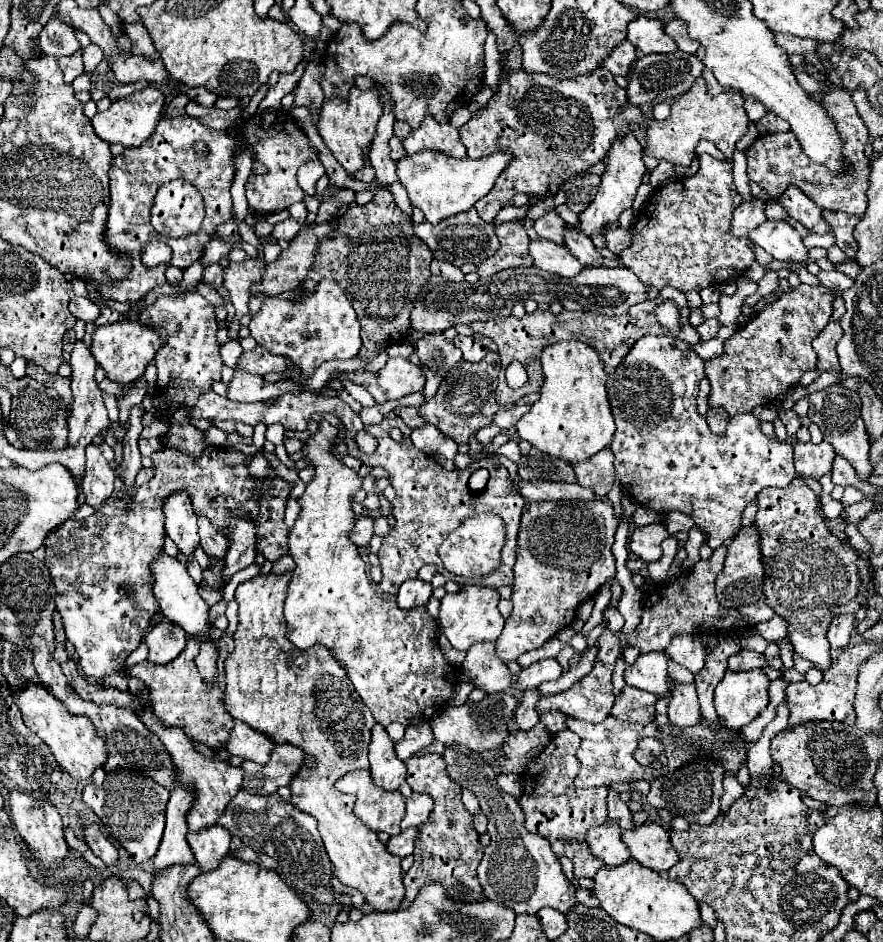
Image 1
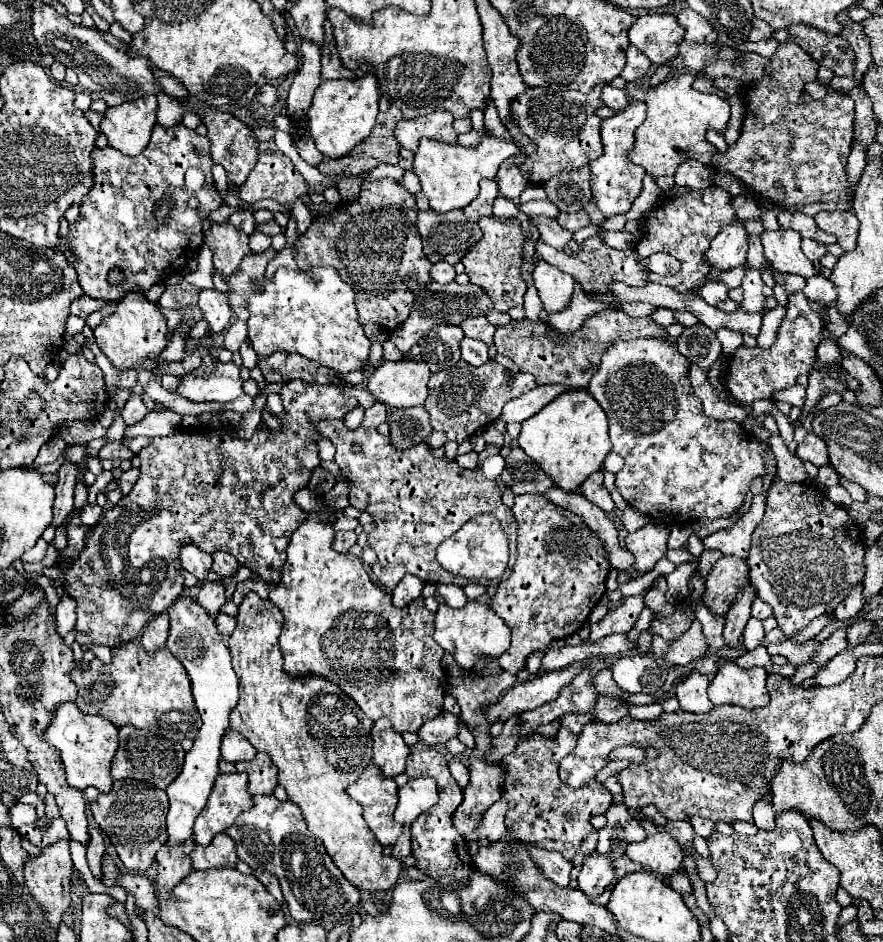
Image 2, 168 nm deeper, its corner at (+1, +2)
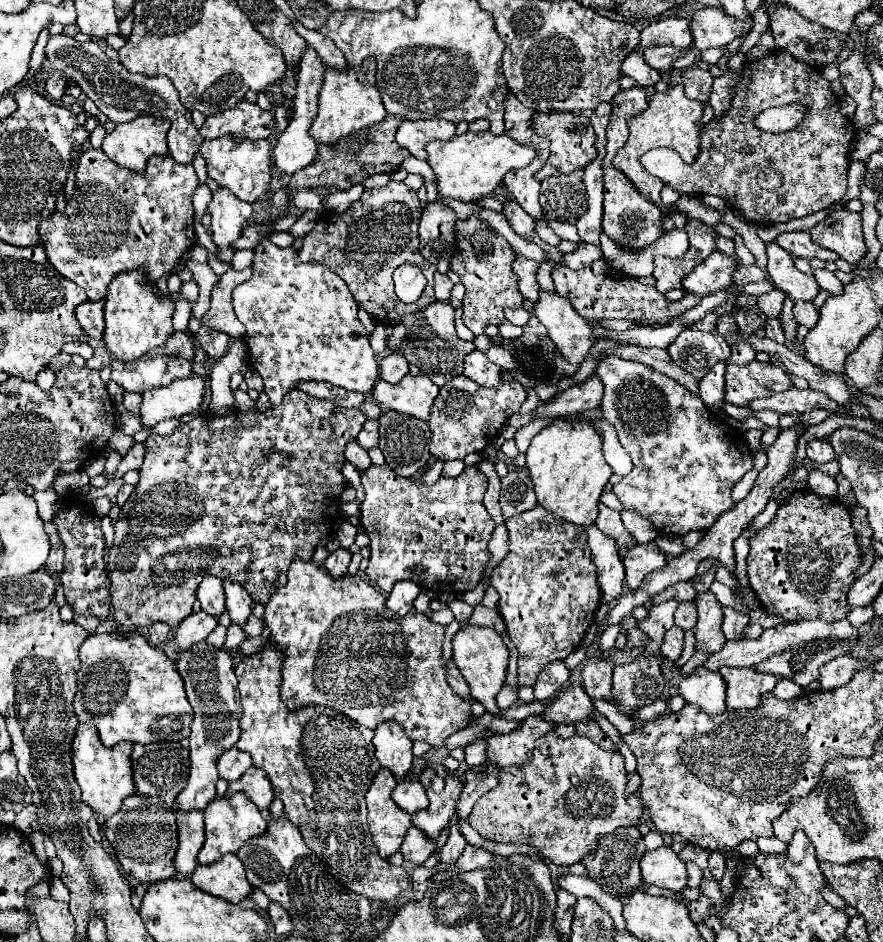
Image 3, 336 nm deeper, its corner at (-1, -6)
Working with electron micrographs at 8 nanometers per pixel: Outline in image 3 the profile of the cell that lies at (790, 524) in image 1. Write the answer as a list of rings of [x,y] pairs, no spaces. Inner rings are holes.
[[[797,490],[793,492],[779,508],[777,508],[777,514],[775,518],[765,526],[761,528],[753,538],[751,538],[751,552],[747,556],[747,578],[749,578],[749,584],[751,588],[755,590],[757,598],[761,600],[761,606],[783,618],[783,622],[795,622],[795,620],[815,620],[815,618],[821,618],[821,620],[843,620],[849,612],[849,604],[847,604],[847,592],[851,588],[851,584],[855,582],[855,570],[861,566],[861,550],[859,550],[859,544],[857,544],[857,538],[855,538],[855,530],[851,526],[851,516],[849,516],[849,510],[837,500],[837,498],[821,498],[813,492],[803,492],[803,490]]]

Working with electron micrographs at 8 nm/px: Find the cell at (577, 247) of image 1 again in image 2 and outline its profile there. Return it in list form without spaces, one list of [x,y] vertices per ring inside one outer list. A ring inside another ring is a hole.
[[[529,216],[529,220],[537,226],[539,238],[541,238],[545,244],[557,248],[557,250],[567,248],[569,240],[573,238],[573,234],[567,232],[567,230],[563,230],[563,228],[557,224],[557,220],[551,220],[551,218],[547,218],[547,216]]]

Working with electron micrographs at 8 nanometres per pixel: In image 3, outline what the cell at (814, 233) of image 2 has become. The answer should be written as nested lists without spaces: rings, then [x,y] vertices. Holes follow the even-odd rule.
[[[787,232],[781,234],[775,240],[781,248],[785,248],[787,252],[791,252],[793,256],[801,256],[801,258],[821,258],[821,260],[837,260],[839,256],[835,256],[835,252],[819,248],[817,244],[813,244],[809,232]]]

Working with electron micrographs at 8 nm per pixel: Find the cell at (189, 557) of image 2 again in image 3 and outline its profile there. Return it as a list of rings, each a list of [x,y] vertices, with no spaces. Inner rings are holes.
[[[207,574],[197,590],[197,598],[201,602],[201,608],[209,612],[211,616],[221,616],[225,610],[225,596],[223,596],[223,586],[217,576]]]

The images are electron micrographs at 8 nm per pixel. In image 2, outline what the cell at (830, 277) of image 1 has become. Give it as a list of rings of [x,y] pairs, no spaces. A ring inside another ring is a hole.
[[[819,274],[807,280],[803,294],[809,302],[819,302],[819,304],[831,304],[837,298],[837,292],[833,292],[833,284],[829,284],[829,278],[823,278]]]

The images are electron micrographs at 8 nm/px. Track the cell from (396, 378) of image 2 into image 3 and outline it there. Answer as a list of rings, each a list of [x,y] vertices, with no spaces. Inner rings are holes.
[[[407,374],[397,384],[387,384],[385,380],[379,380],[373,388],[375,404],[379,404],[383,410],[403,412],[419,420],[429,420],[431,404],[437,394],[439,388],[429,380],[429,376],[423,374]]]

